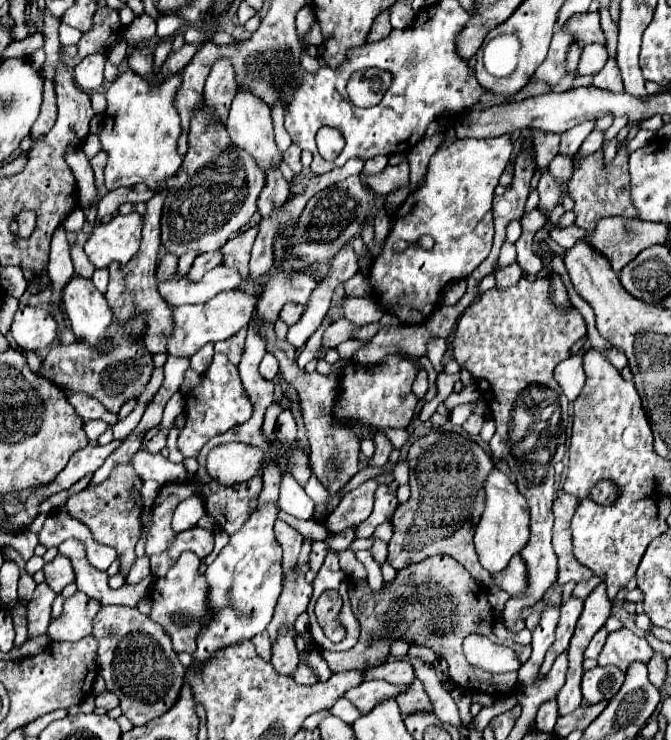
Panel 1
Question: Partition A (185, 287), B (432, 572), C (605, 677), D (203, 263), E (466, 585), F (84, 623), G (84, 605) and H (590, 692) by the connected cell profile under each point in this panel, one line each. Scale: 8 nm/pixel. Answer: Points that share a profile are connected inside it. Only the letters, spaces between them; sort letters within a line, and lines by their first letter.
A
B E
C H
D
F G

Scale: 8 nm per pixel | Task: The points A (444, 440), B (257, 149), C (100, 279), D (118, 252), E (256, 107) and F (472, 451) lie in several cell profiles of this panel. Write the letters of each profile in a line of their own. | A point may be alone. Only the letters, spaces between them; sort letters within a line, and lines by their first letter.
A F
B E
C
D

